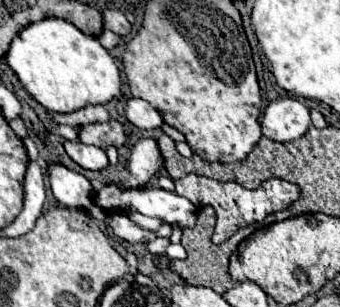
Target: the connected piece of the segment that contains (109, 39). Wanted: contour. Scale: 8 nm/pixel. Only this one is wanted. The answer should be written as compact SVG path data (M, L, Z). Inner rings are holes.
M105 29L97 39L99 39L99 43L101 43L105 49L113 49L113 47L119 45L119 41L121 41L121 37L115 35L115 33L109 31L109 29Z

